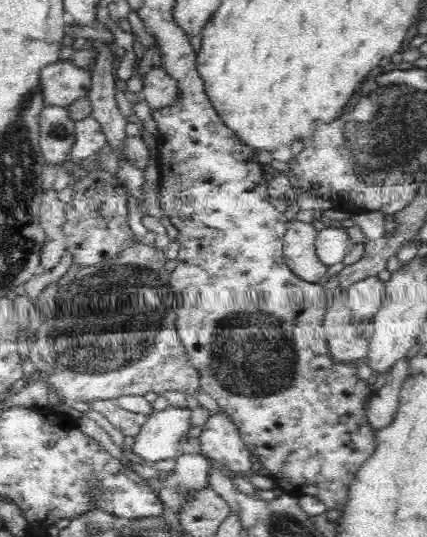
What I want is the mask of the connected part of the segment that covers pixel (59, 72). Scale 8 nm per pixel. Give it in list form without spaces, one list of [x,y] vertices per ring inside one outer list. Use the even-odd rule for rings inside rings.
[[[59,60],[43,67],[40,74],[43,102],[46,105],[68,107],[89,94],[91,72],[76,67],[70,60]]]

